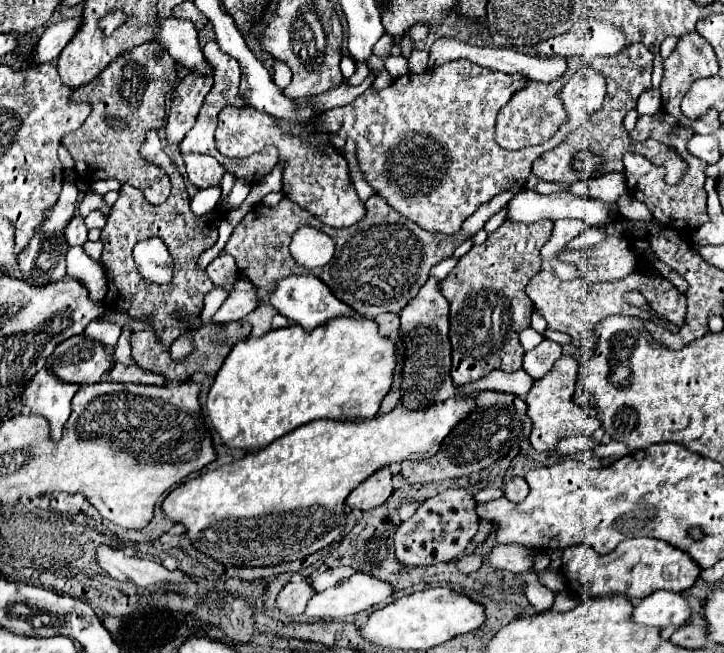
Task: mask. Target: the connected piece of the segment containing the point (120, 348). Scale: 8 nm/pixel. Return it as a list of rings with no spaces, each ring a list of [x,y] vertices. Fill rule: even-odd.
[[[123,328],[123,334],[119,338],[119,344],[115,348],[114,358],[116,362],[123,363],[127,366],[134,364],[131,356],[131,346],[129,346],[129,328]]]

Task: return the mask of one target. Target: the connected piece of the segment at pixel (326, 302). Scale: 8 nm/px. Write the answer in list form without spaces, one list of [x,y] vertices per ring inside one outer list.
[[[305,274],[305,276],[289,276],[285,280],[281,280],[277,284],[277,290],[271,294],[269,302],[273,304],[273,308],[277,308],[283,316],[287,316],[289,320],[297,322],[299,326],[303,326],[305,330],[313,330],[333,318],[339,316],[355,316],[355,312],[341,300],[337,300],[333,296],[333,292],[329,292],[329,286],[323,284],[317,276],[313,274]]]

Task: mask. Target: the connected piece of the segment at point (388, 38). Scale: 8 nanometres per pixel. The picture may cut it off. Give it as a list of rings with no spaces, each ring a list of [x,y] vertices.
[[[385,34],[373,47],[373,53],[382,59],[390,56],[390,49],[393,46],[393,38],[390,34]]]

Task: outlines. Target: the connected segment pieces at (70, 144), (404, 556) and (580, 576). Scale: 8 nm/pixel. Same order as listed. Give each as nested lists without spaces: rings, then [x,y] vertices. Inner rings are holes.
[[[159,44],[137,46],[131,52],[131,58],[139,62],[135,66],[137,72],[127,74],[147,74],[147,76],[121,76],[117,74],[117,60],[115,60],[101,72],[101,76],[97,76],[97,80],[91,80],[89,84],[75,90],[75,100],[85,100],[91,102],[93,106],[93,112],[83,122],[83,126],[75,132],[69,132],[61,140],[61,144],[69,150],[69,154],[75,160],[75,174],[79,182],[93,184],[95,180],[115,178],[121,184],[139,188],[151,204],[161,204],[169,198],[171,192],[169,176],[161,168],[147,164],[139,158],[139,146],[145,140],[145,132],[151,128],[159,130],[163,126],[165,96],[167,92],[173,90],[177,80],[175,74],[177,64],[167,56],[169,54]],[[137,52],[139,56],[135,56]],[[107,116],[121,120],[125,128],[117,128],[113,122],[107,120]]]
[[[465,488],[445,490],[425,500],[409,520],[399,524],[393,538],[397,560],[411,568],[451,562],[463,554],[467,544],[475,536],[477,526],[479,526],[479,518],[475,514],[475,500],[471,492]]]
[[[629,538],[623,540],[611,554],[605,556],[597,554],[593,548],[585,544],[567,548],[563,552],[563,572],[567,578],[579,580],[595,598],[627,596],[641,600],[655,590],[671,590],[671,592],[687,590],[697,580],[699,566],[691,560],[687,552],[681,552],[679,548],[673,548],[663,540]]]

